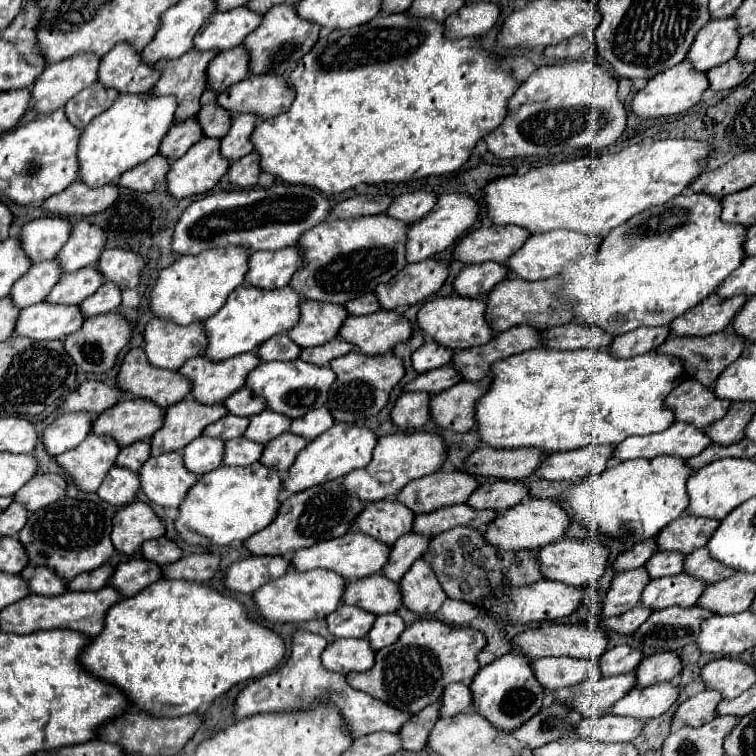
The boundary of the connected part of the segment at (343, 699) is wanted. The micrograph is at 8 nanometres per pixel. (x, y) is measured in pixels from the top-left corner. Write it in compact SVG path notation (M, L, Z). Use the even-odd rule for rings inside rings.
M294 631L290 659L282 667L250 683L238 695L236 705L234 705L236 717L242 719L242 717L256 715L256 713L268 713L268 711L298 711L298 709L308 707L310 703L324 701L324 703L334 703L342 711L342 715L346 717L348 729L354 733L354 737L362 737L362 735L376 733L376 731L398 733L412 715L406 715L404 711L398 711L396 707L388 707L388 703L382 703L380 699L374 699L372 695L352 689L346 683L346 677L342 673L326 671L320 661L320 655L326 649L326 645L328 641L322 635L314 635L308 631Z

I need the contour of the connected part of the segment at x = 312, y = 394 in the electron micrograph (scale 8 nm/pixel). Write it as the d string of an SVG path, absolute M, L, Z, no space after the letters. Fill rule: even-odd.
M302 359L294 361L264 361L260 363L246 381L246 387L252 389L256 395L268 401L268 409L276 413L284 413L292 419L302 417L306 411L322 407L326 403L328 389L332 387L336 375L330 367L318 367L314 363L306 363Z

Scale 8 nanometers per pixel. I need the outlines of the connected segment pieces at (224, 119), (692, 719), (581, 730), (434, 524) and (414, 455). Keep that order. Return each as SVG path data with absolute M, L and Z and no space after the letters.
M206 89L200 99L202 109L196 117L198 117L206 137L222 137L230 129L232 115L226 115L226 111L222 111L222 107L218 107L216 99L218 99L218 93L214 89Z
M706 689L690 699L686 699L678 711L676 711L676 719L682 719L686 721L690 727L700 727L704 723L708 723L710 719L718 717L716 713L716 707L718 703L722 701L722 697L718 695L718 691L712 691L712 689Z
M604 715L598 719L582 719L576 725L576 731L582 739L618 743L618 741L636 739L642 733L642 727L644 727L642 719L626 719L626 717L616 717L616 715Z
M450 505L444 509L438 509L434 513L422 513L416 515L414 531L424 535L438 535L442 531L448 531L458 525L472 525L476 529L486 529L490 521L496 519L496 511L474 511L470 505Z
M414 431L414 433L392 433L392 435L384 435L378 439L378 445L374 449L374 457L370 461L368 467L362 469L354 469L346 475L344 479L344 489L348 493L356 493L360 499L370 499L370 501L380 501L380 499L394 499L394 495L398 495L398 491L402 491L402 487L406 487L406 483L436 473L442 463L446 461L446 441L436 435L436 433L428 433L428 431Z

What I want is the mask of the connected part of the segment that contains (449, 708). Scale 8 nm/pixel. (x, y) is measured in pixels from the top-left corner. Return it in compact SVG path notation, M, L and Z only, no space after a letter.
M450 683L440 701L442 701L440 717L454 717L454 715L472 707L470 687L464 685L464 683Z

